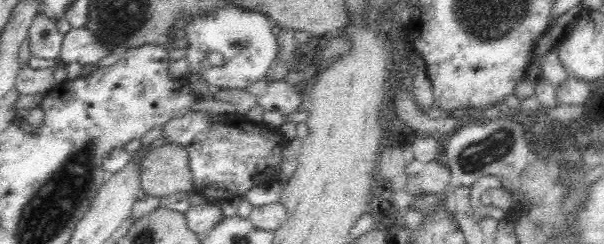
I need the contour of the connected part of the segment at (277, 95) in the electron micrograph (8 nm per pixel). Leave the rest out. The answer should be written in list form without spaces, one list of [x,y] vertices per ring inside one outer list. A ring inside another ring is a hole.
[[[267,78],[258,79],[250,83],[246,91],[255,96],[257,104],[260,105],[263,110],[267,112],[279,112],[283,116],[297,112],[304,99],[303,90],[293,89],[287,82],[283,81],[283,78],[271,82],[269,82]]]

